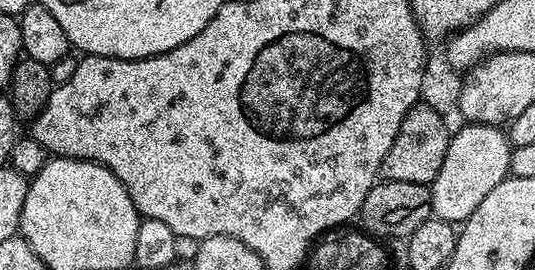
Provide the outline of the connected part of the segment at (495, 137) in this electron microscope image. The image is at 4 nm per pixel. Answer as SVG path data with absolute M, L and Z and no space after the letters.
M466 124L463 130L451 137L448 152L444 156L444 164L440 164L440 172L436 172L436 180L429 183L430 209L433 217L461 224L466 221L476 208L480 208L480 200L496 188L508 177L510 172L510 140L505 129L494 124Z

